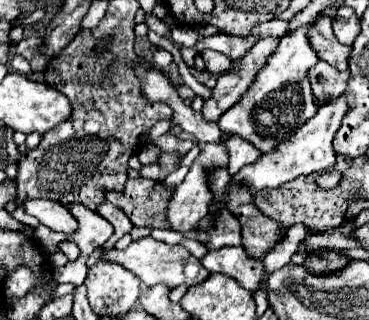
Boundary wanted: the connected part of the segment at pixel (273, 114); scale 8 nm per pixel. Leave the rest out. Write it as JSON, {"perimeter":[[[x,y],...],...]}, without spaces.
{"perimeter":[[[300,27],[300,31],[292,33],[290,37],[282,37],[276,55],[268,59],[248,95],[218,119],[218,127],[226,137],[238,135],[252,143],[258,151],[268,153],[272,147],[276,147],[276,143],[292,137],[310,117],[316,115],[318,107],[312,103],[314,95],[306,71],[318,63],[318,57],[308,43],[306,31],[308,27]]]}

